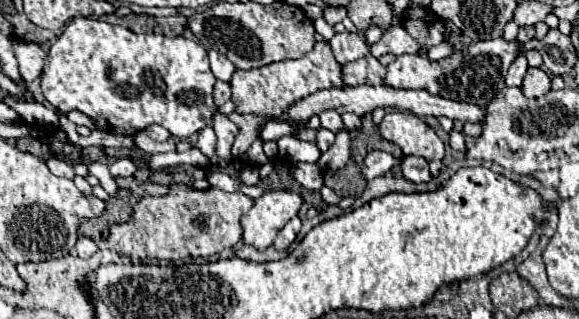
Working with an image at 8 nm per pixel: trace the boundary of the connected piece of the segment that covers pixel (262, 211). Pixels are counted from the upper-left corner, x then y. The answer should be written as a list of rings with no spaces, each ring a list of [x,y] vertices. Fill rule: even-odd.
[[[266,191],[260,199],[254,201],[254,207],[242,217],[246,245],[266,249],[274,243],[276,233],[298,215],[302,207],[302,197],[294,191]]]

